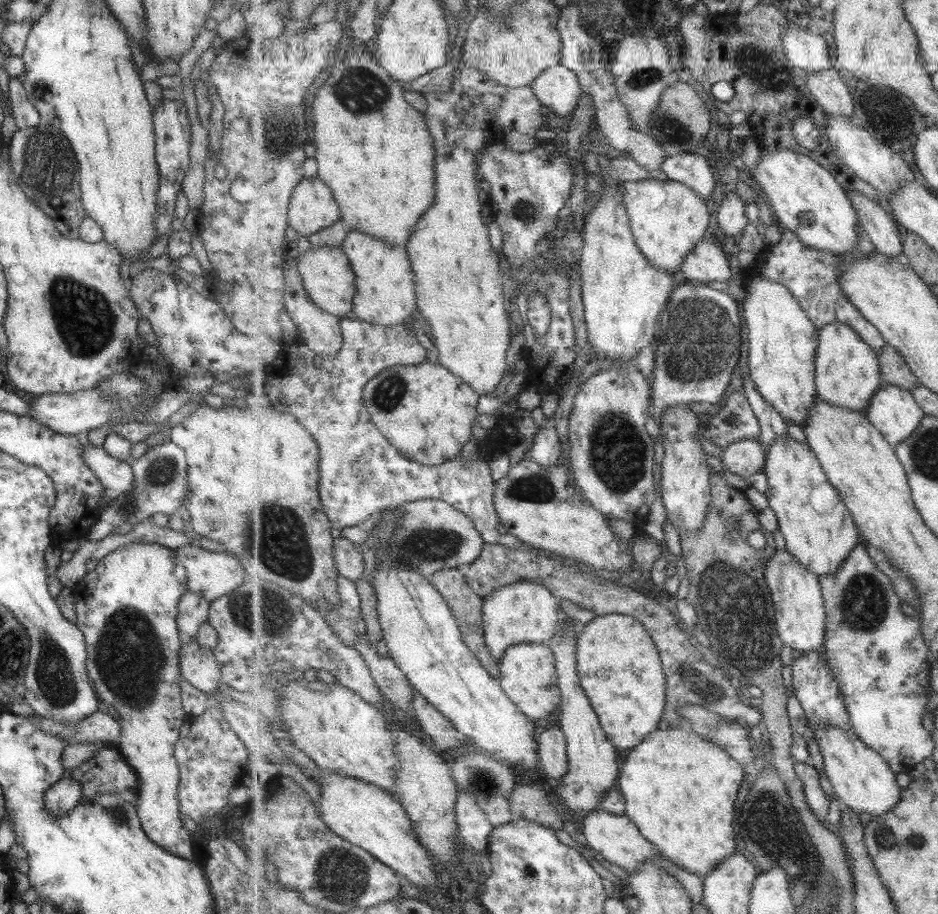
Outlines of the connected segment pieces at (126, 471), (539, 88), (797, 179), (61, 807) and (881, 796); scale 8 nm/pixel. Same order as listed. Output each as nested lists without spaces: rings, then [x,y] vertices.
[[[86,439],[81,440],[80,457],[108,493],[130,491],[133,475],[131,467],[125,461],[111,458],[102,446],[91,445]]]
[[[562,63],[543,71],[531,86],[537,99],[545,106],[545,111],[557,116],[567,116],[582,101],[583,92],[578,74]]]
[[[779,149],[774,153],[761,153],[761,162],[752,172],[772,205],[775,222],[793,231],[812,249],[850,256],[855,252],[861,222],[846,187],[827,168],[813,158],[793,149]]]
[[[71,777],[60,778],[58,782],[45,790],[43,802],[49,814],[67,814],[81,802],[81,787]]]
[[[827,725],[819,729],[814,738],[824,760],[824,770],[832,784],[836,797],[851,807],[855,813],[869,813],[881,816],[889,813],[899,801],[902,801],[902,788],[897,784],[897,775],[891,770],[890,763],[853,731],[843,730],[835,725]]]

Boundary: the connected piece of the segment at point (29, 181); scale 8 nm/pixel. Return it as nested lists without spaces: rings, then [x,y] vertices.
[[[45,122],[17,129],[10,137],[8,152],[11,172],[14,172],[19,188],[37,208],[41,208],[52,218],[59,234],[70,239],[78,238],[80,222],[87,214],[80,201],[77,162],[64,134],[57,127]]]

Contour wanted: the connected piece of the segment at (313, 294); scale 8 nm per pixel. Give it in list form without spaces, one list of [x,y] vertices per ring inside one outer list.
[[[341,246],[309,248],[303,254],[297,256],[297,265],[302,273],[306,291],[310,294],[310,298],[314,300],[315,305],[341,319],[352,315],[354,296],[358,292],[357,276],[354,273],[350,258]]]

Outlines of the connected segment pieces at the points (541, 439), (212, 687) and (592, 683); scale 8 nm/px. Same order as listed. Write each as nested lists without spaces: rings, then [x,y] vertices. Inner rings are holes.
[[[552,422],[543,424],[535,437],[535,444],[531,450],[532,458],[535,462],[553,468],[558,465],[562,455],[562,442]]]
[[[193,640],[179,648],[178,657],[180,675],[199,692],[211,695],[222,688],[220,666],[212,651],[199,647]]]
[[[611,613],[586,624],[576,646],[580,682],[611,742],[617,749],[639,746],[647,734],[659,728],[667,698],[666,671],[654,639],[638,618]]]

